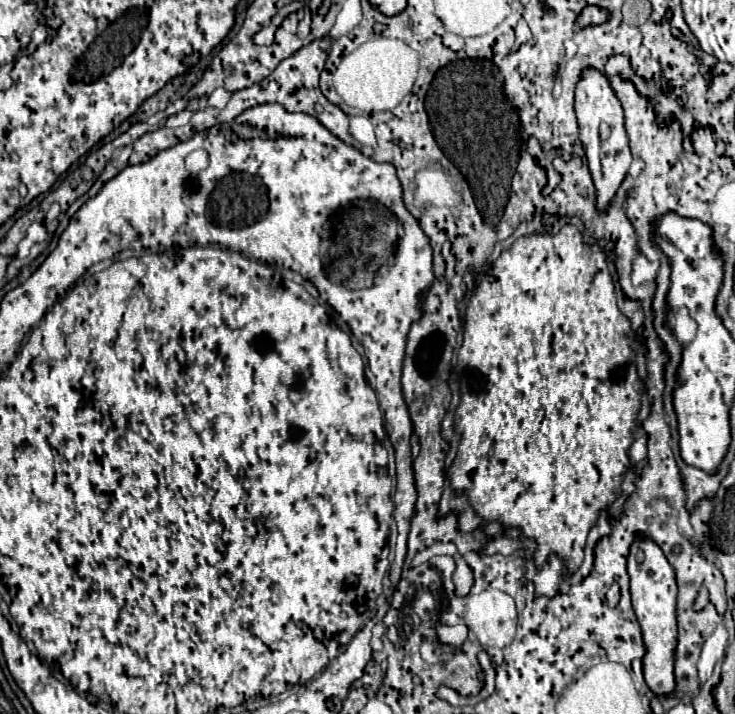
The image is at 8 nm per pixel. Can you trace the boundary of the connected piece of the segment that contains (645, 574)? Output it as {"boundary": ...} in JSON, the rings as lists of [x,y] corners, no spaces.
{"boundary":[[[637,539],[631,547],[627,571],[631,577],[631,599],[637,621],[641,625],[645,655],[643,655],[643,677],[647,687],[655,695],[671,695],[677,687],[673,663],[675,663],[675,645],[677,645],[677,617],[675,617],[675,599],[677,583],[675,571],[665,559],[663,551],[649,539]]]}

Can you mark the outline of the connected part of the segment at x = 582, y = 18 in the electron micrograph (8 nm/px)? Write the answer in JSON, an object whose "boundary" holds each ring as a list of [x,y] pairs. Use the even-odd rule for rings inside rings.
{"boundary":[[[587,7],[587,9],[579,15],[577,25],[579,25],[579,27],[599,25],[599,23],[603,23],[603,21],[607,21],[607,11],[603,11],[603,9],[599,9],[599,7]]]}

